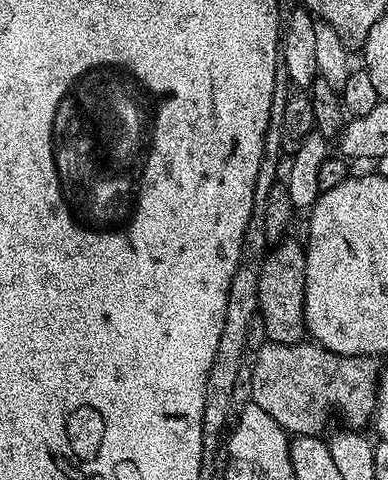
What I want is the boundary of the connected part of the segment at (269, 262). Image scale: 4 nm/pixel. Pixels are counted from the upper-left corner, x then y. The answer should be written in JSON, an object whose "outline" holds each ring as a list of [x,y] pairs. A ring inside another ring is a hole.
{"outline":[[[285,237],[268,248],[258,273],[257,310],[270,343],[300,343],[306,338],[305,326],[305,247]]]}

